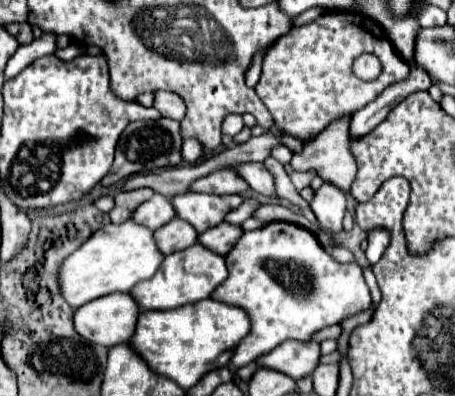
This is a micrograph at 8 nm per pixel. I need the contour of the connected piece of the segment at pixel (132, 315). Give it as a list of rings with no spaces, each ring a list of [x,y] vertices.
[[[110,294],[78,308],[74,312],[74,330],[88,342],[112,348],[130,340],[136,318],[138,306],[130,294]]]

